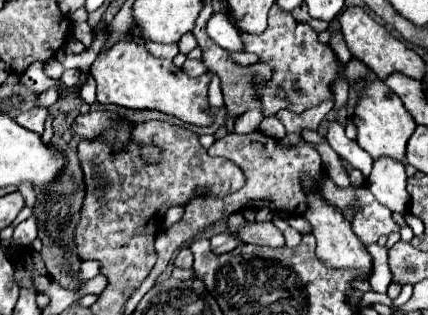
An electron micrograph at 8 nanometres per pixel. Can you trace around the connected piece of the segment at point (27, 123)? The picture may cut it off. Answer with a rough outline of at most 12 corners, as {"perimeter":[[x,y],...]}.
{"perimeter":[[46,108],[22,112],[16,122],[36,134],[44,132]]}

